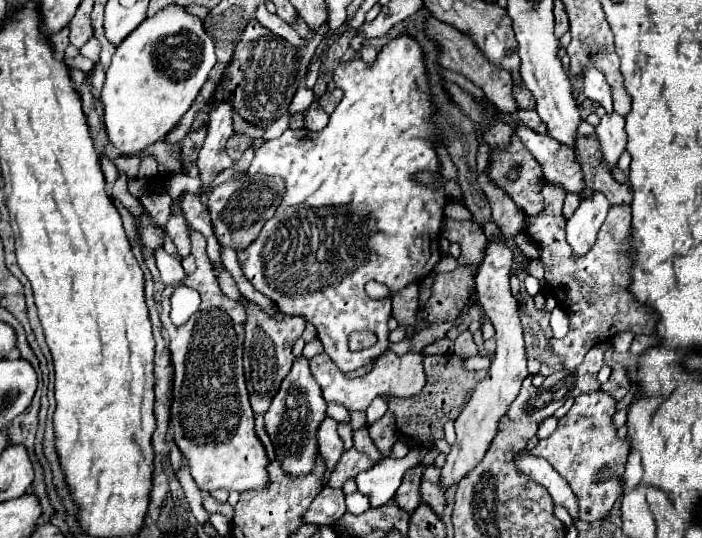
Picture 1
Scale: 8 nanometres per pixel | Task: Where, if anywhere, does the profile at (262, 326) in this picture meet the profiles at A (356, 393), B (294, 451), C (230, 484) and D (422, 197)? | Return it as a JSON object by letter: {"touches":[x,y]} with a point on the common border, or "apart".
{"A":"apart","B":{"touches":[279,385]},"C":{"touches":[243,360]},"D":{"touches":[293,314]}}

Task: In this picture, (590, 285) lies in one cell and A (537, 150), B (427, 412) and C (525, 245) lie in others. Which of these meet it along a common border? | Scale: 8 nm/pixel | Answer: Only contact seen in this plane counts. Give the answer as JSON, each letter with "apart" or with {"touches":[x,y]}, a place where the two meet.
{"A":{"touches":[555,183]},"B":"apart","C":{"touches":[533,243]}}

